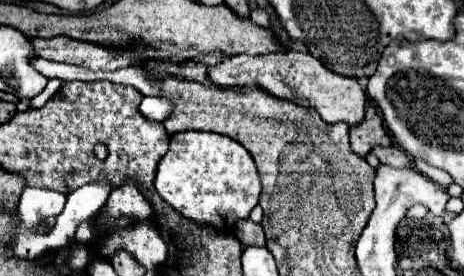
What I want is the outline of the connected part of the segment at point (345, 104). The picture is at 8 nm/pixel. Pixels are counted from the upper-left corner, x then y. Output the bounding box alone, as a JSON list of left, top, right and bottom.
[211,48,367,126]

